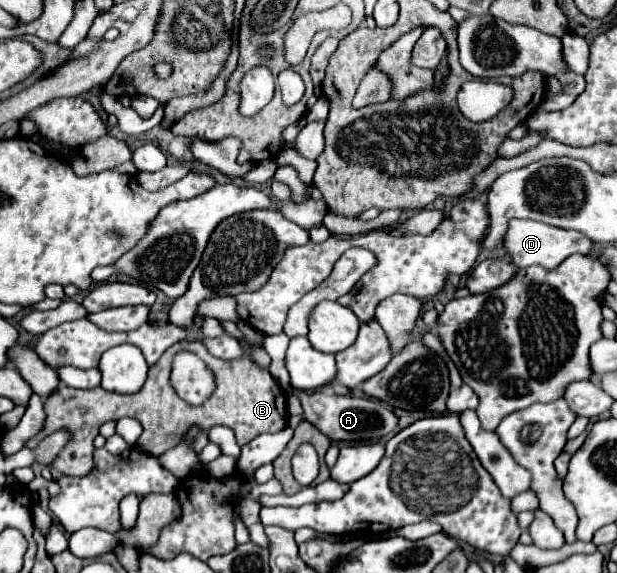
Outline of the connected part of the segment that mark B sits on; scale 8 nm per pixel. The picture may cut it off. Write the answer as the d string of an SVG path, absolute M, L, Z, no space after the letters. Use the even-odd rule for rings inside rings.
M203 341L189 343L189 351L199 355L205 361L205 365L215 373L215 377L217 377L215 391L201 405L189 405L187 401L183 401L171 385L171 365L173 365L173 357L181 351L179 347L181 347L179 343L171 345L161 355L161 359L149 367L149 377L147 377L145 385L141 387L141 391L137 391L133 395L109 393L103 387L79 391L79 389L71 389L67 385L59 385L51 395L47 395L43 399L45 425L35 437L31 437L25 443L25 447L35 447L43 437L53 433L55 429L71 429L73 441L67 445L65 451L61 451L61 457L57 457L53 467L57 471L61 471L63 475L85 477L93 469L93 439L97 437L99 427L107 421L117 421L121 417L133 417L143 425L143 434L136 446L145 453L153 453L153 455L161 455L167 449L175 447L181 441L181 435L191 425L203 427L203 433L199 435L199 439L193 445L193 449L197 449L197 451L201 451L207 445L207 431L213 425L231 427L235 431L239 445L249 443L253 437L257 437L261 433L277 433L287 425L287 421L285 421L287 397L283 395L283 391L271 377L271 373L261 369L246 352L236 360L217 359L211 353L207 353L207 347L203 345ZM169 437L173 437L173 441L169 441Z

